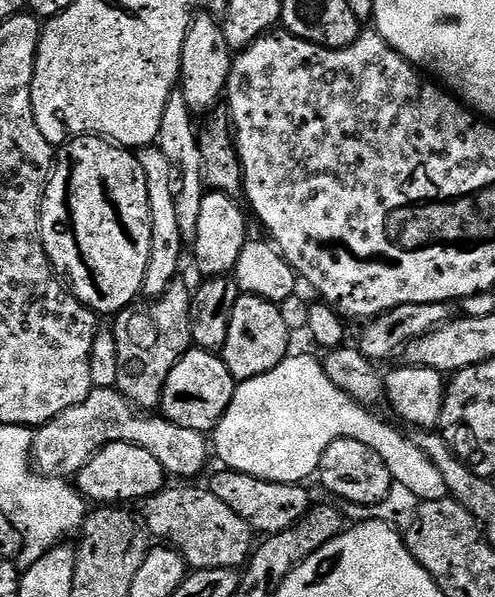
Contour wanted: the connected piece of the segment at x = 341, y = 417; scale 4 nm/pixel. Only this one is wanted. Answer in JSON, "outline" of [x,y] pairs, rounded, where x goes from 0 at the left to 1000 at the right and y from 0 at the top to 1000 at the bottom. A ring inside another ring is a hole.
{"outline":[[[586,593],[566,606],[562,616],[547,618],[545,623],[531,625],[529,630],[509,631],[501,638],[493,638],[479,645],[473,663],[467,667],[465,677],[459,680],[457,690],[442,704],[442,710],[428,722],[428,754],[446,772],[444,777],[455,786],[481,789],[485,794],[513,797],[521,802],[533,802],[539,807],[558,809],[594,809],[606,811],[622,802],[628,802],[646,784],[651,764],[657,760],[657,752],[683,735],[721,737],[727,744],[737,744],[747,749],[752,755],[760,757],[772,767],[772,774],[780,777],[780,784],[788,786],[788,794],[794,806],[804,807],[826,819],[848,841],[867,841],[869,838],[885,838],[903,832],[903,821],[899,817],[899,806],[885,792],[885,784],[851,752],[844,752],[834,739],[820,739],[818,730],[792,717],[780,705],[764,700],[745,682],[735,682],[727,673],[719,673],[695,653],[685,652],[663,630],[655,620],[653,608],[640,603],[626,593]]]}

